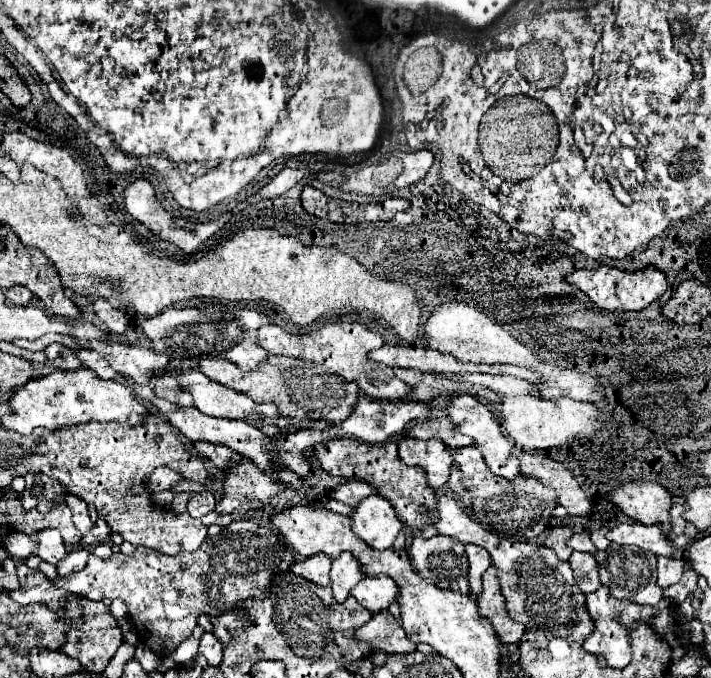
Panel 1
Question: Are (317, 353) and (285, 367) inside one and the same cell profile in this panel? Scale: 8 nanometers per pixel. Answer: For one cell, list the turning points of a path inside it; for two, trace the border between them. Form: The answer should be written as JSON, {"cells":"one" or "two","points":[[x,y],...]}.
{"cells":"two","points":[[269,354],[304,359],[304,361],[319,364],[326,371],[341,375],[346,381],[357,383],[360,393]]}

